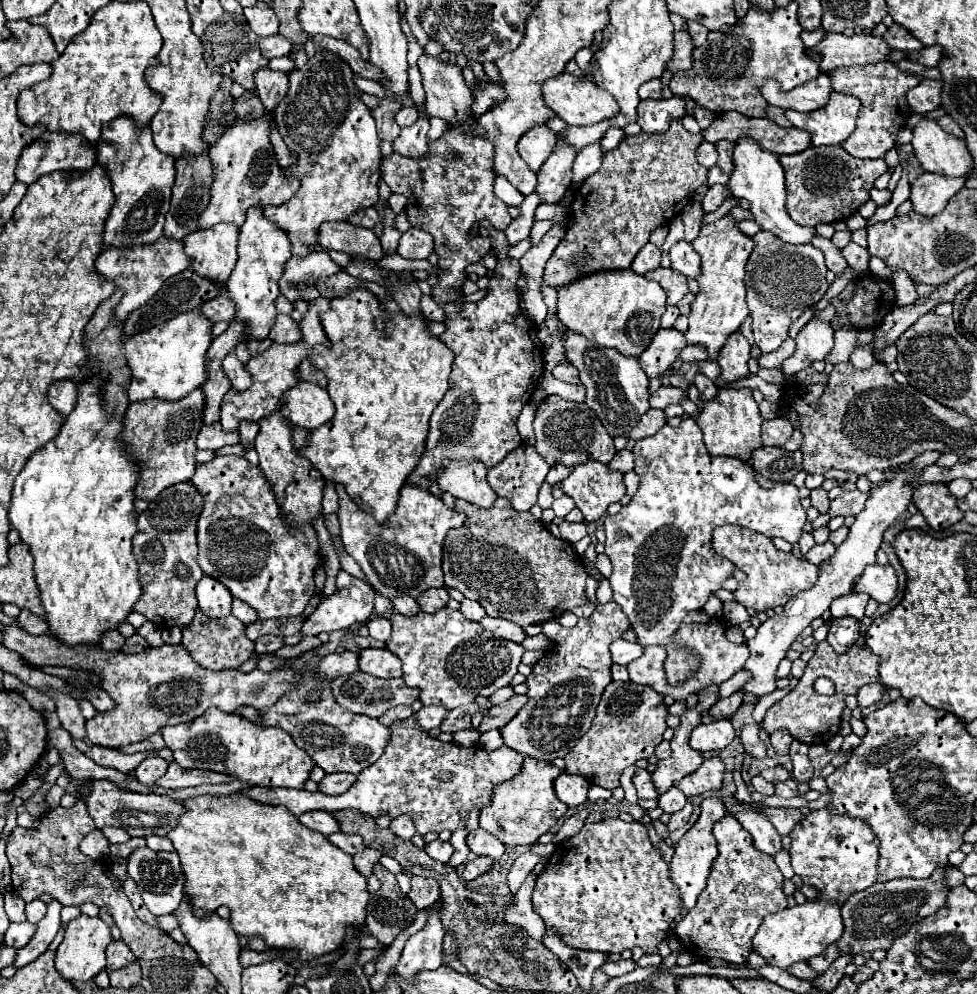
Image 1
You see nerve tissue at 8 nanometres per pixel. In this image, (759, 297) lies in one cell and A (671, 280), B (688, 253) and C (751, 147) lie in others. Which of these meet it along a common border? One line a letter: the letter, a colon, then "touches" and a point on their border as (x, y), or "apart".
A: apart
B: apart
C: touches (783, 240)

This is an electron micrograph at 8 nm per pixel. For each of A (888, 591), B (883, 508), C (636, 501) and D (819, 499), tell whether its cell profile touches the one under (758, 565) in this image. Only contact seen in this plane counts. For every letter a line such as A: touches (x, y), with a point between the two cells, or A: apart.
A: apart
B: touches (806, 589)
C: touches (740, 526)
D: apart

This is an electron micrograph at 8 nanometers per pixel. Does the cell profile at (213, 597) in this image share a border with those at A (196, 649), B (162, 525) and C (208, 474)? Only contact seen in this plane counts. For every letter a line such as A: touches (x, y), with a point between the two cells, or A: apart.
A: touches (213, 617)
B: touches (195, 592)
C: touches (221, 583)

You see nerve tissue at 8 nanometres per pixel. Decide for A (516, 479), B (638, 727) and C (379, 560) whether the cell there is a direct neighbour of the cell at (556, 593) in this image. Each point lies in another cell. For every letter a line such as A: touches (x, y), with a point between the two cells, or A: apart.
A: touches (512, 505)
B: apart
C: touches (442, 549)

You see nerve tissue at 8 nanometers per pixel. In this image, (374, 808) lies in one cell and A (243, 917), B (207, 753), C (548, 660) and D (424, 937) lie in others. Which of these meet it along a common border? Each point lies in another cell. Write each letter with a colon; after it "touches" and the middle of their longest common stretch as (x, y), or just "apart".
A: touches (270, 804)
B: touches (279, 787)
C: touches (515, 750)
D: apart

